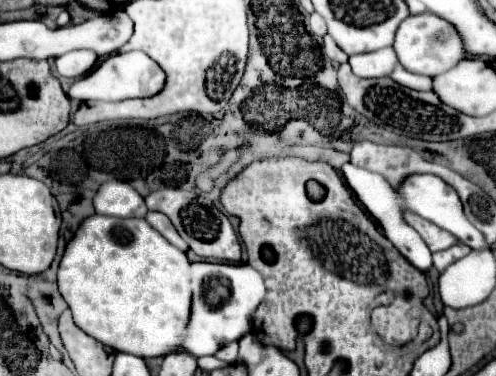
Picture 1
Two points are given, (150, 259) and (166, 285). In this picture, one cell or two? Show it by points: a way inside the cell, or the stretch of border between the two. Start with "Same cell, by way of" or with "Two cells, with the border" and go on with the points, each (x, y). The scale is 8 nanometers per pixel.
Same cell, by way of (159, 268)

